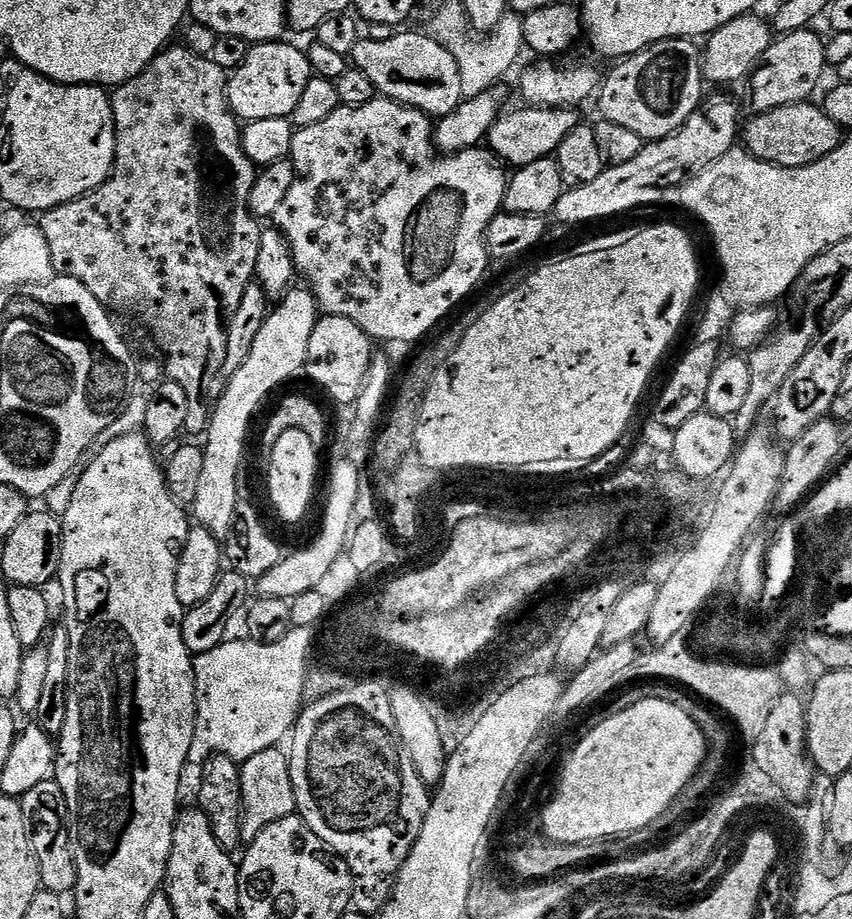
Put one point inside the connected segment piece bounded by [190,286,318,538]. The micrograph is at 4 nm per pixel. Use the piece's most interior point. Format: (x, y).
(281, 350)

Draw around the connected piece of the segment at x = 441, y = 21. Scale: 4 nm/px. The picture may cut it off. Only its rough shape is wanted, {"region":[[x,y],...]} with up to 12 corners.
{"region":[[444,4],[426,32],[458,62],[465,98],[495,89],[525,51],[524,16],[472,28]]}

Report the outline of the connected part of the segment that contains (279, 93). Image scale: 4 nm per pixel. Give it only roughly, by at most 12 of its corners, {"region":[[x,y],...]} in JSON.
{"region":[[249,47],[228,77],[241,121],[291,117],[314,75],[307,51]]}

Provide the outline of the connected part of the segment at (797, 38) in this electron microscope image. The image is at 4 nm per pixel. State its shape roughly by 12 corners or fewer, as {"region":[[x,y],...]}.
{"region":[[777,35],[747,77],[753,113],[802,104],[828,64],[825,37]]}

